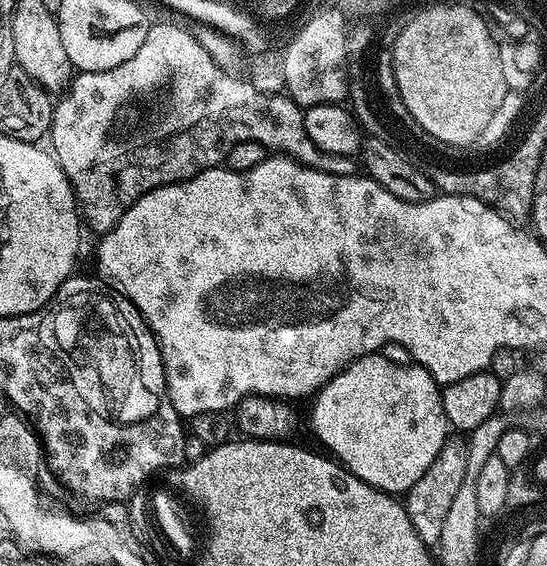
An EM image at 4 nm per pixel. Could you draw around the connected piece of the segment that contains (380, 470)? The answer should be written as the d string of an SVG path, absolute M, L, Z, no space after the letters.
M372 354L354 360L314 393L310 401L311 428L328 448L326 451L357 478L382 492L406 494L448 443L449 425L443 409L443 393L434 378L420 364L398 364L383 355Z

